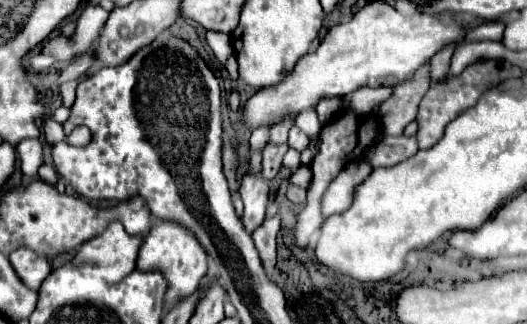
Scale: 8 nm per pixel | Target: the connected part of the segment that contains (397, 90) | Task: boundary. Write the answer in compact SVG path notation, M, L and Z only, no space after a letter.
M422 65L412 81L400 83L398 87L394 87L392 97L382 103L378 115L384 121L384 133L386 135L402 135L404 127L408 123L412 123L416 119L418 113L418 105L424 97L424 93L430 87L430 79L428 79L428 65Z

